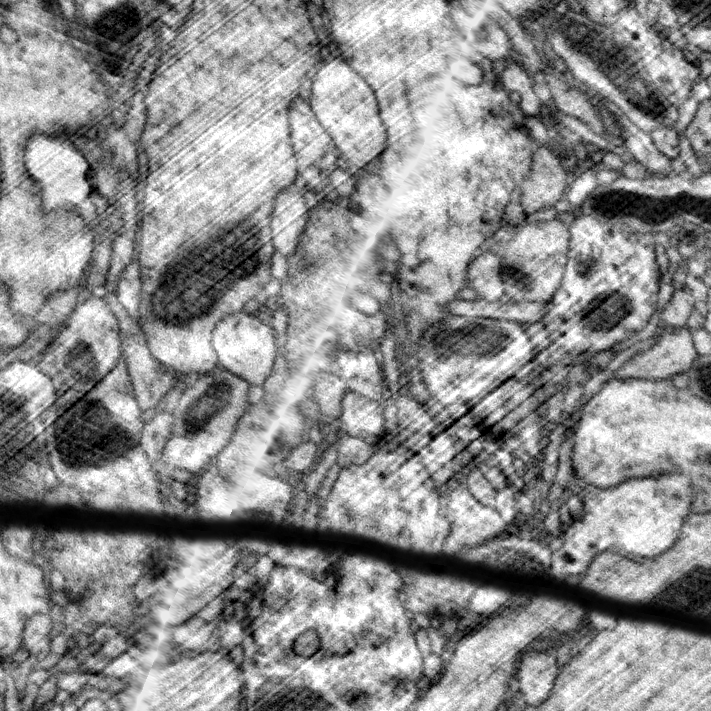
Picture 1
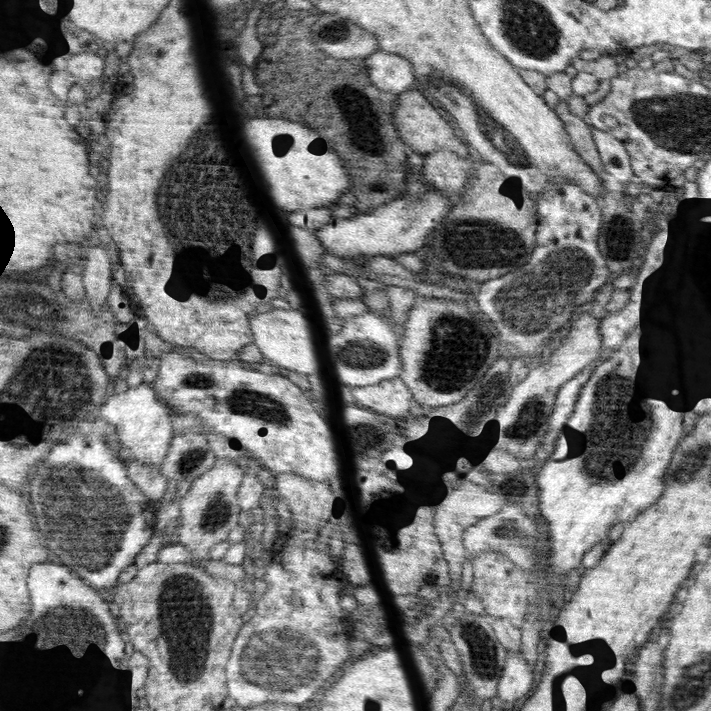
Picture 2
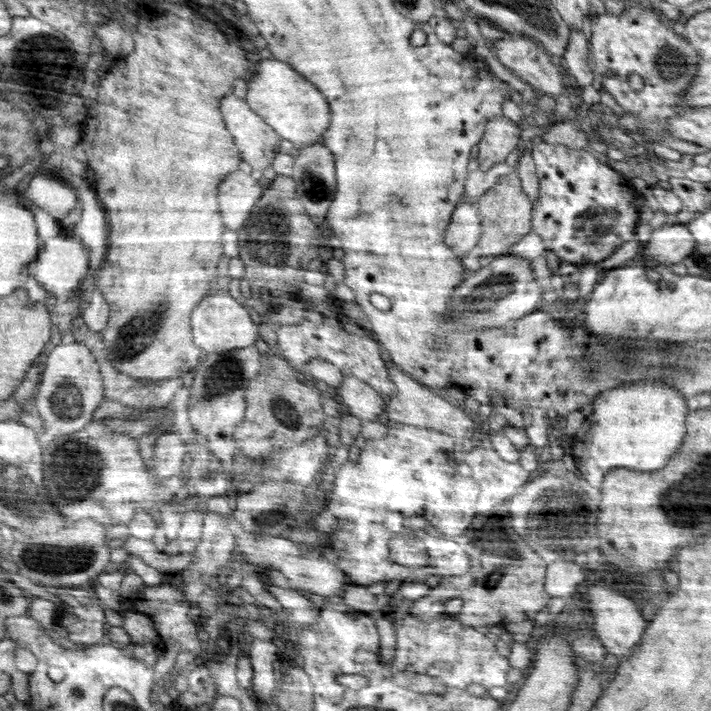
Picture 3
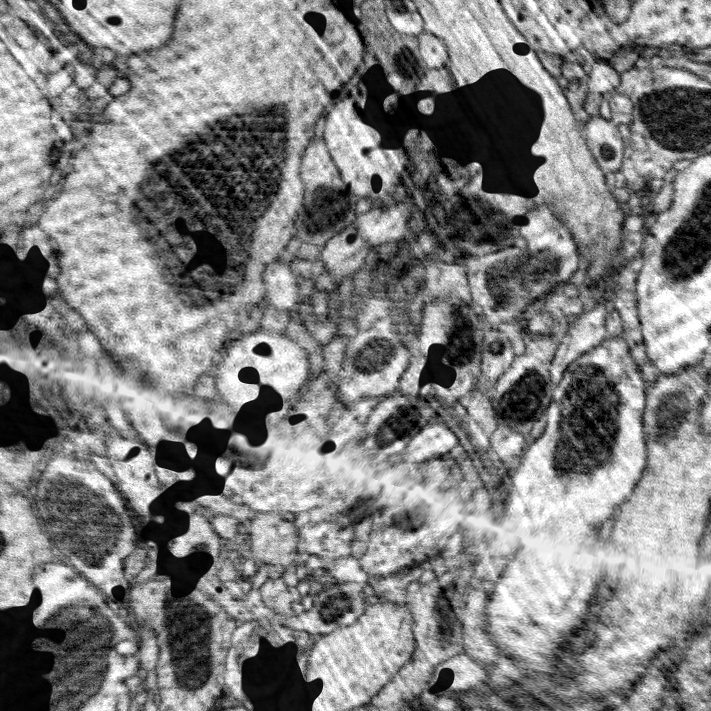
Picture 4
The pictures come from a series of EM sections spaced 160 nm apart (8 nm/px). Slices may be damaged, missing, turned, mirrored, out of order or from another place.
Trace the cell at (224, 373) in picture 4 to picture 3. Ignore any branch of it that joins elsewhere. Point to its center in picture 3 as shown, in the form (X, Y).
(221, 324)

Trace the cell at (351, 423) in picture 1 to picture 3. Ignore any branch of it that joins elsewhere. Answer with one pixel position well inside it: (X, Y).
(362, 400)

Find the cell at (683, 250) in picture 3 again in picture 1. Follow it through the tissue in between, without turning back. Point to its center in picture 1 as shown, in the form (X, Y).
(673, 354)

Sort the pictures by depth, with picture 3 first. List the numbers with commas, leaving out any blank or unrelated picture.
3, 1, 2, 4

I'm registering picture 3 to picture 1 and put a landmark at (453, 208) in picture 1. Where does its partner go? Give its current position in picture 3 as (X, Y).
(410, 187)

